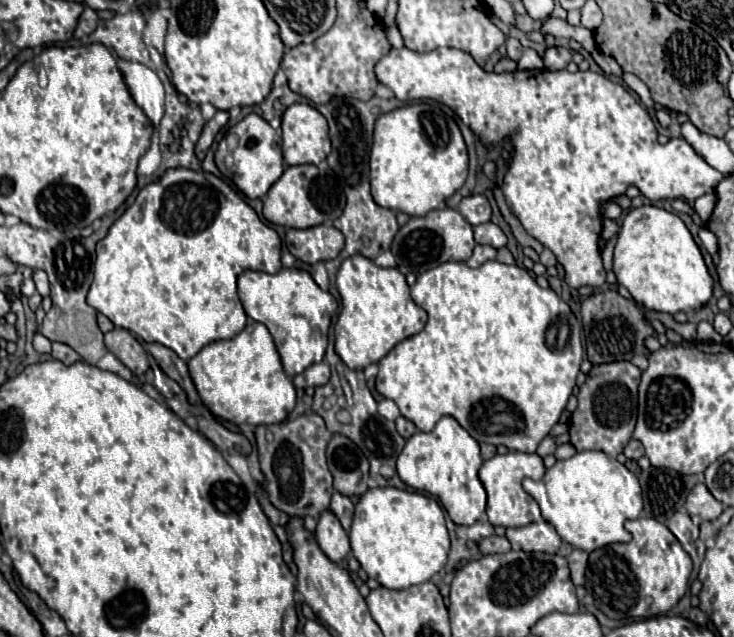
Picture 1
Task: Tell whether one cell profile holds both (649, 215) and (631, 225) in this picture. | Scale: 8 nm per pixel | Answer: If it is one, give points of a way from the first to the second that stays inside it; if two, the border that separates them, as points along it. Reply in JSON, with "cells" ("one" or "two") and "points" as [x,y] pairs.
{"cells":"one","points":[[637,213]]}

